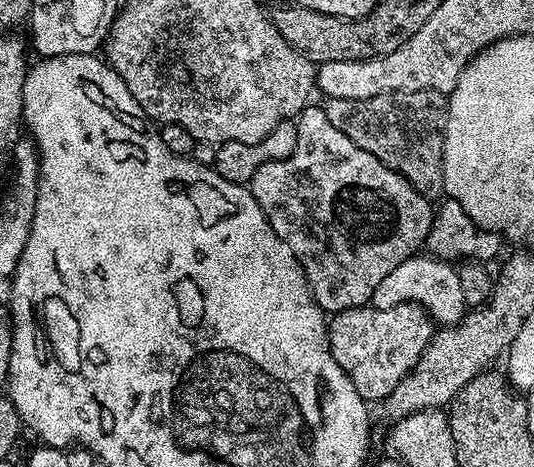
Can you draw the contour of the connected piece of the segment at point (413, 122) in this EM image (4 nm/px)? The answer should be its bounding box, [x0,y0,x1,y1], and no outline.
[324,89,448,199]

